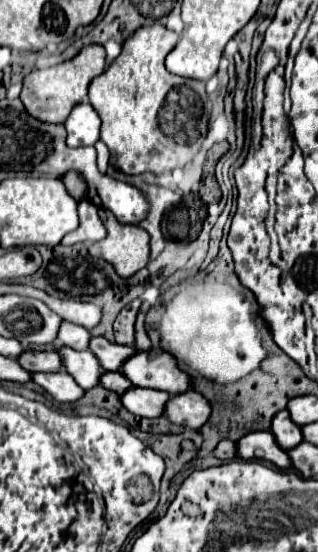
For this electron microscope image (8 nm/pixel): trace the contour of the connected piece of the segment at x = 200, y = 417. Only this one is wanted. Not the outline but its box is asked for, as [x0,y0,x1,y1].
[166,389,212,429]

